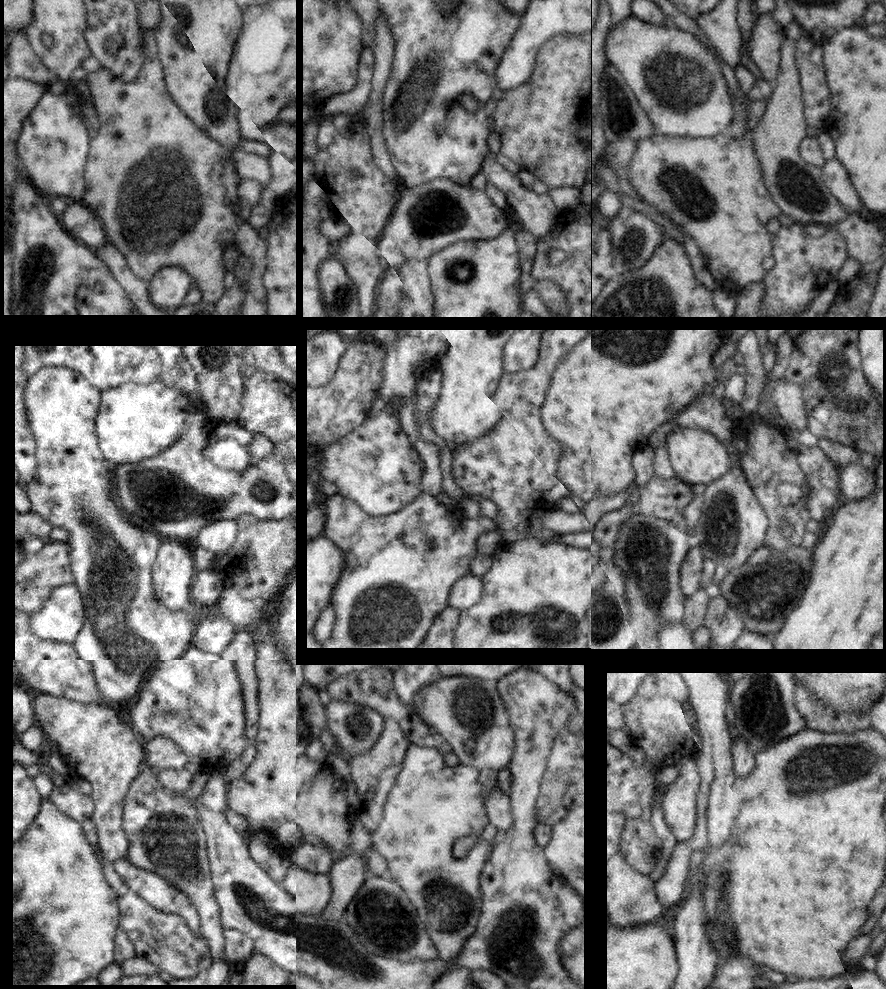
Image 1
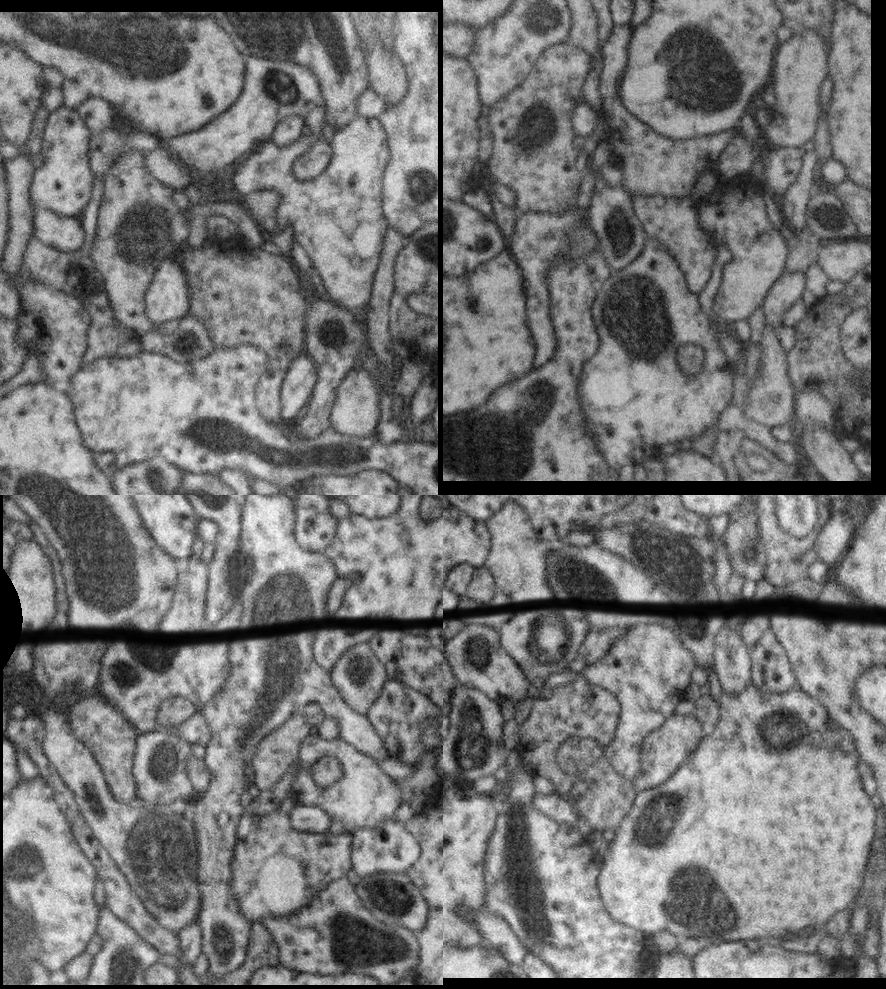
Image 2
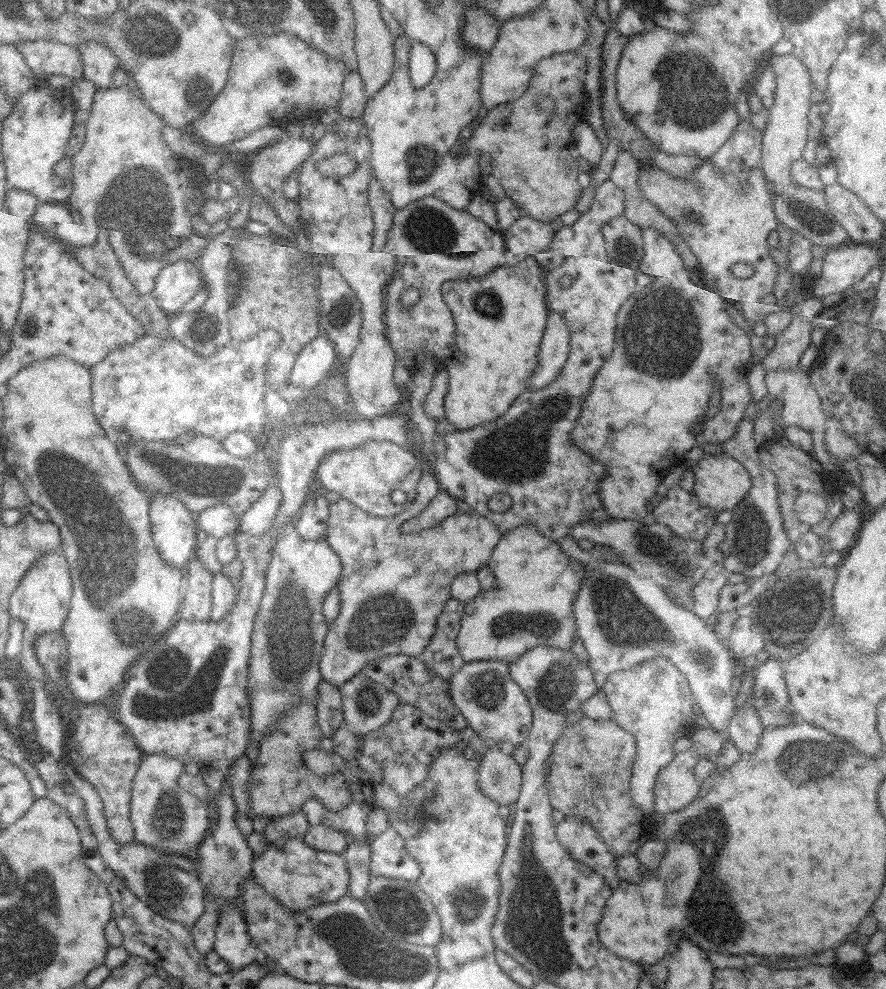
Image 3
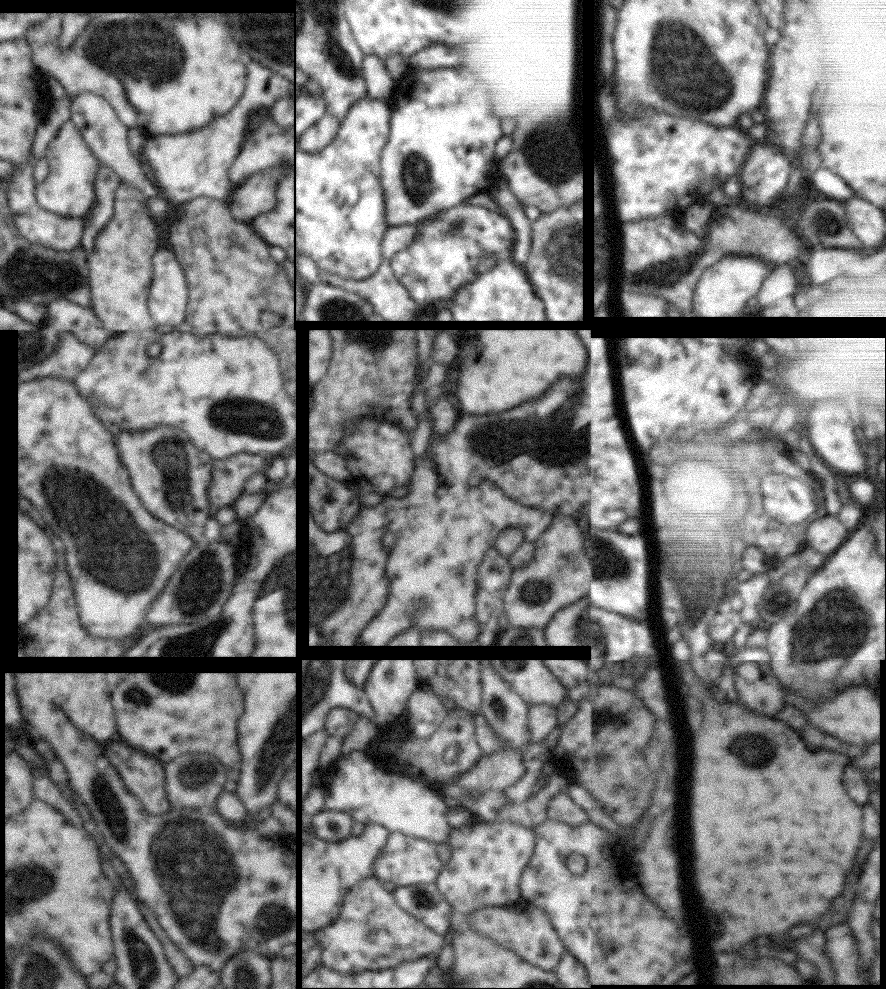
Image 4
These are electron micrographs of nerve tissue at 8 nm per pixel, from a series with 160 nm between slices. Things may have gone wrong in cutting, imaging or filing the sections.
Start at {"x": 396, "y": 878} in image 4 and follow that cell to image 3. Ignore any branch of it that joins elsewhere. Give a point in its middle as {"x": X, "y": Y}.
{"x": 388, "y": 859}

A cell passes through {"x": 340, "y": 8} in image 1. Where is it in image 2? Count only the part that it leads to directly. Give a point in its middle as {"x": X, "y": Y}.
{"x": 271, "y": 90}

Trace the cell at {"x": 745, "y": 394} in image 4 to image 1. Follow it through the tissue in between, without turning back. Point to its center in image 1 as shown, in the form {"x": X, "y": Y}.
{"x": 645, "y": 349}

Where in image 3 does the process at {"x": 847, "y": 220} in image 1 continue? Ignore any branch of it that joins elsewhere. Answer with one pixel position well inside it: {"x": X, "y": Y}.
{"x": 844, "y": 266}

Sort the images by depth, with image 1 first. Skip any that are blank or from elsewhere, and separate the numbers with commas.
1, 3, 2, 4

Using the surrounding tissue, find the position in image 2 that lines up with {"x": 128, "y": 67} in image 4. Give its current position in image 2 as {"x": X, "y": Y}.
{"x": 135, "y": 61}

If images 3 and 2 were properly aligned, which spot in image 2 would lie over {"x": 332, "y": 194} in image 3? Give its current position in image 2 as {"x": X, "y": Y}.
{"x": 339, "y": 213}

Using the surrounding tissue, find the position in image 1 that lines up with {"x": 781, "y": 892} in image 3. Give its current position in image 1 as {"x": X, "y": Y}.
{"x": 791, "y": 912}

